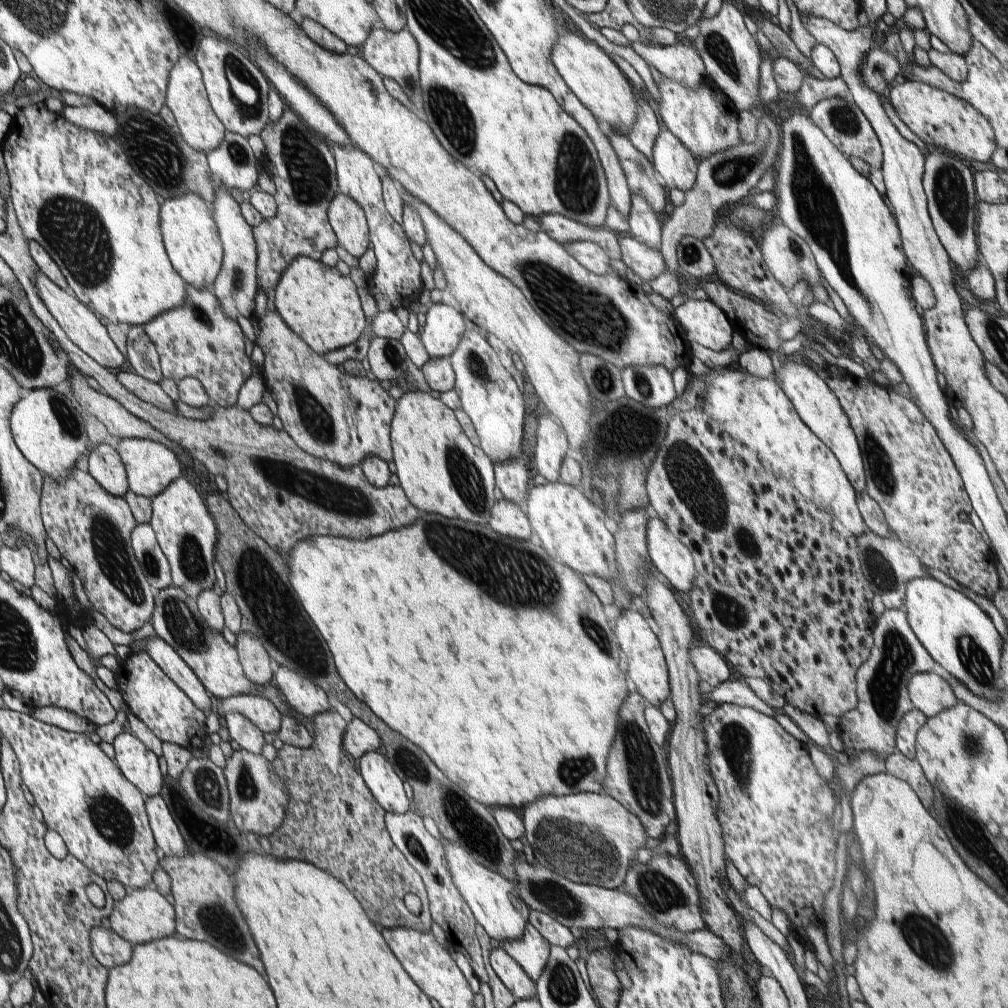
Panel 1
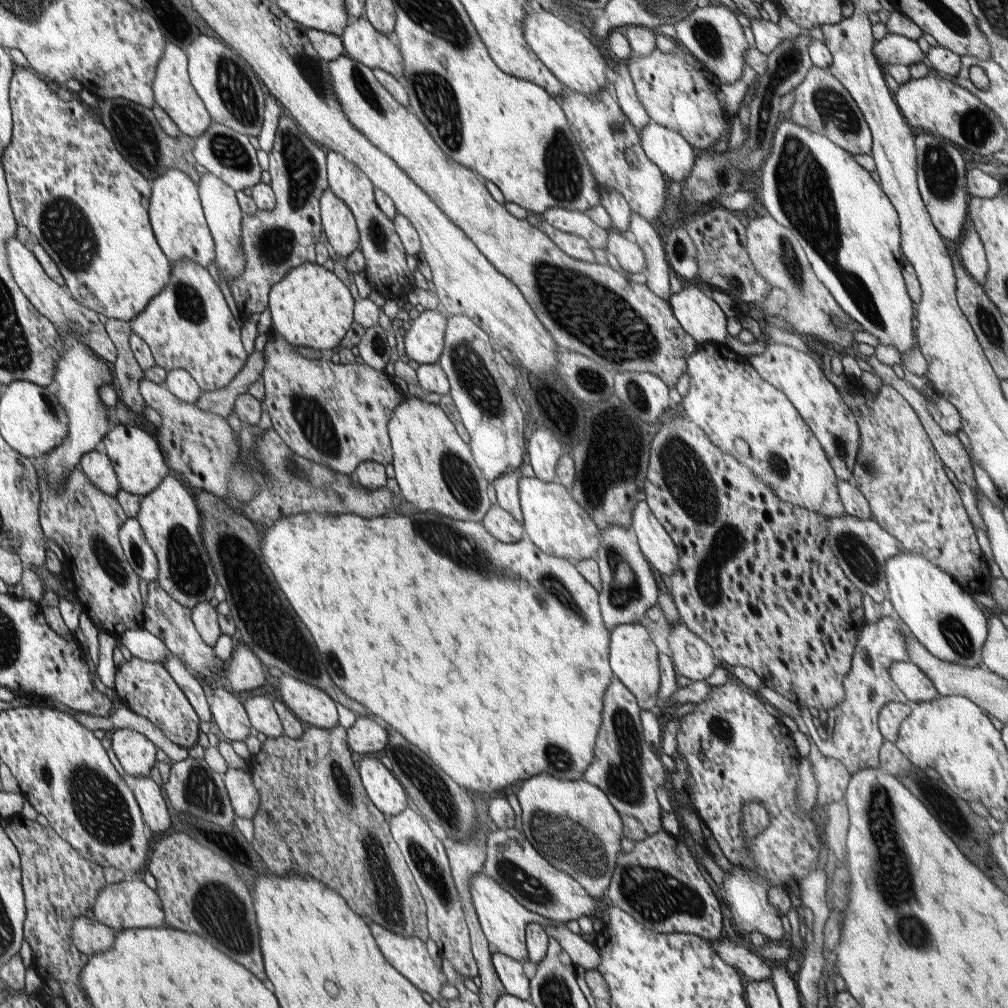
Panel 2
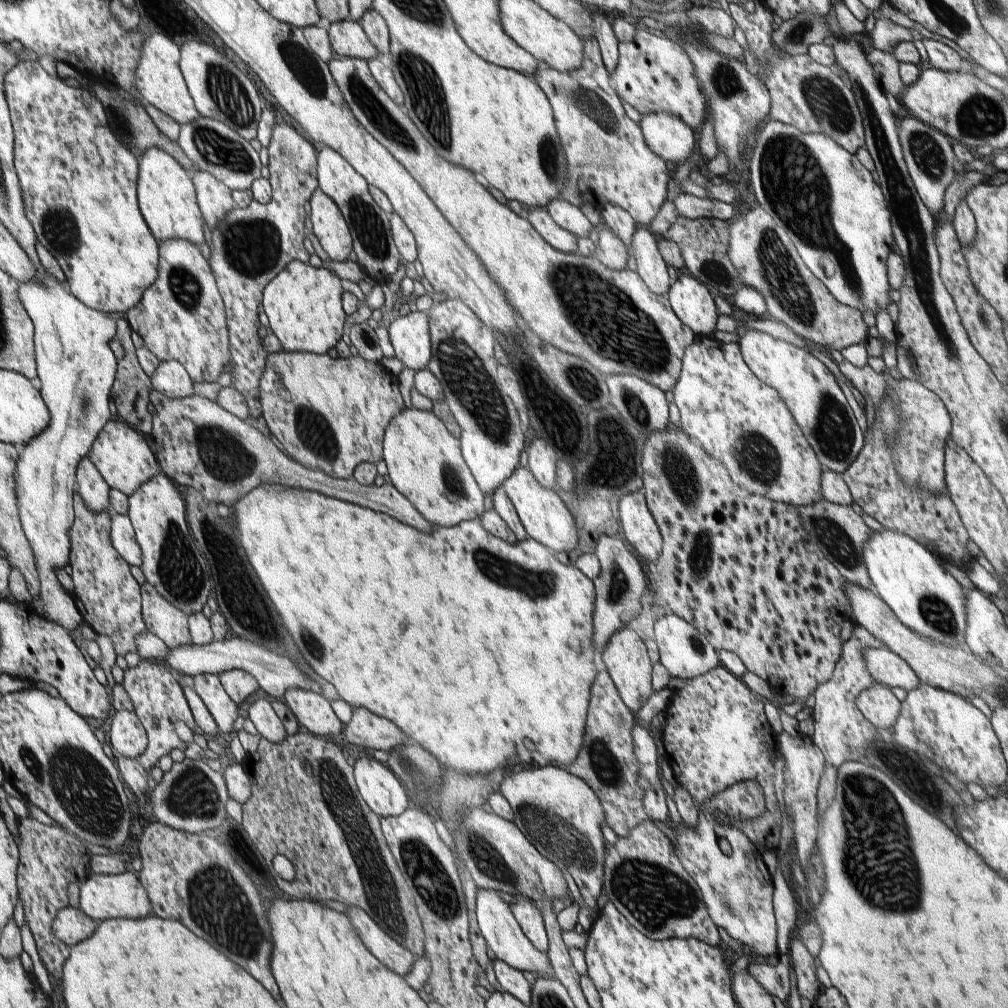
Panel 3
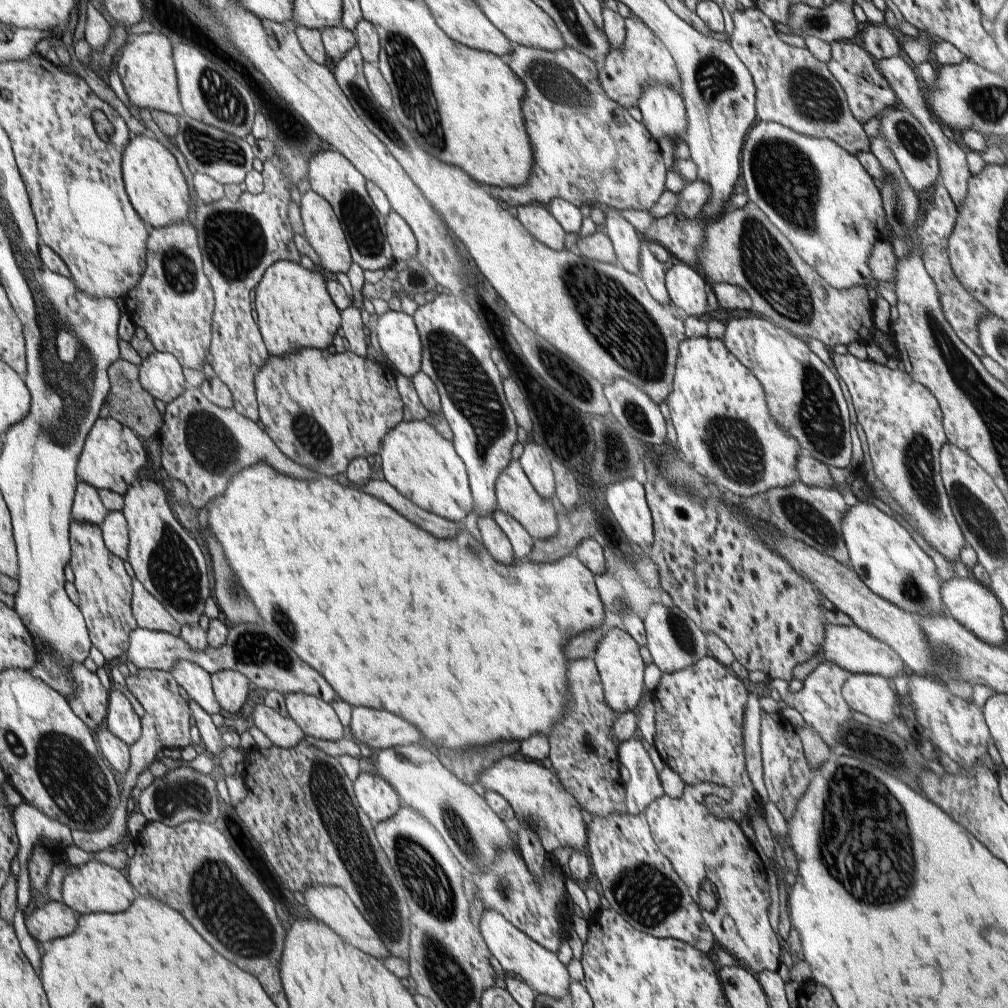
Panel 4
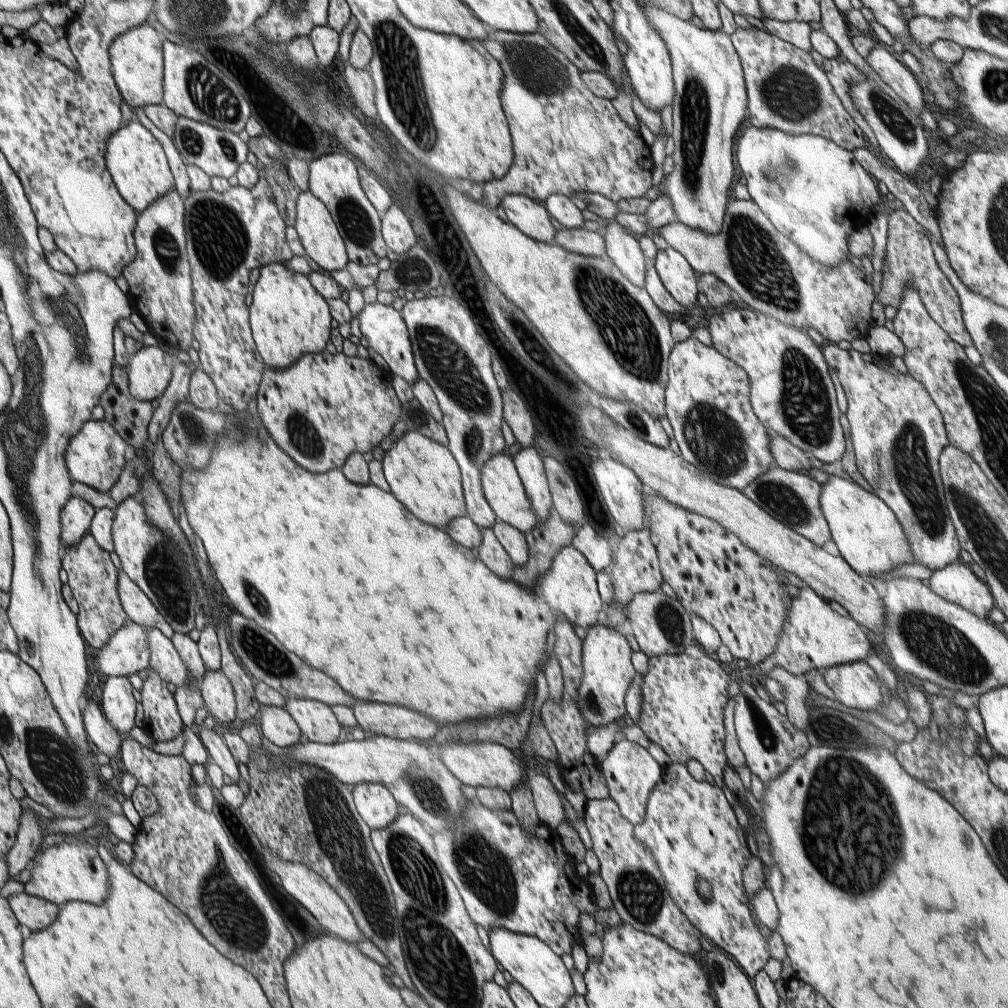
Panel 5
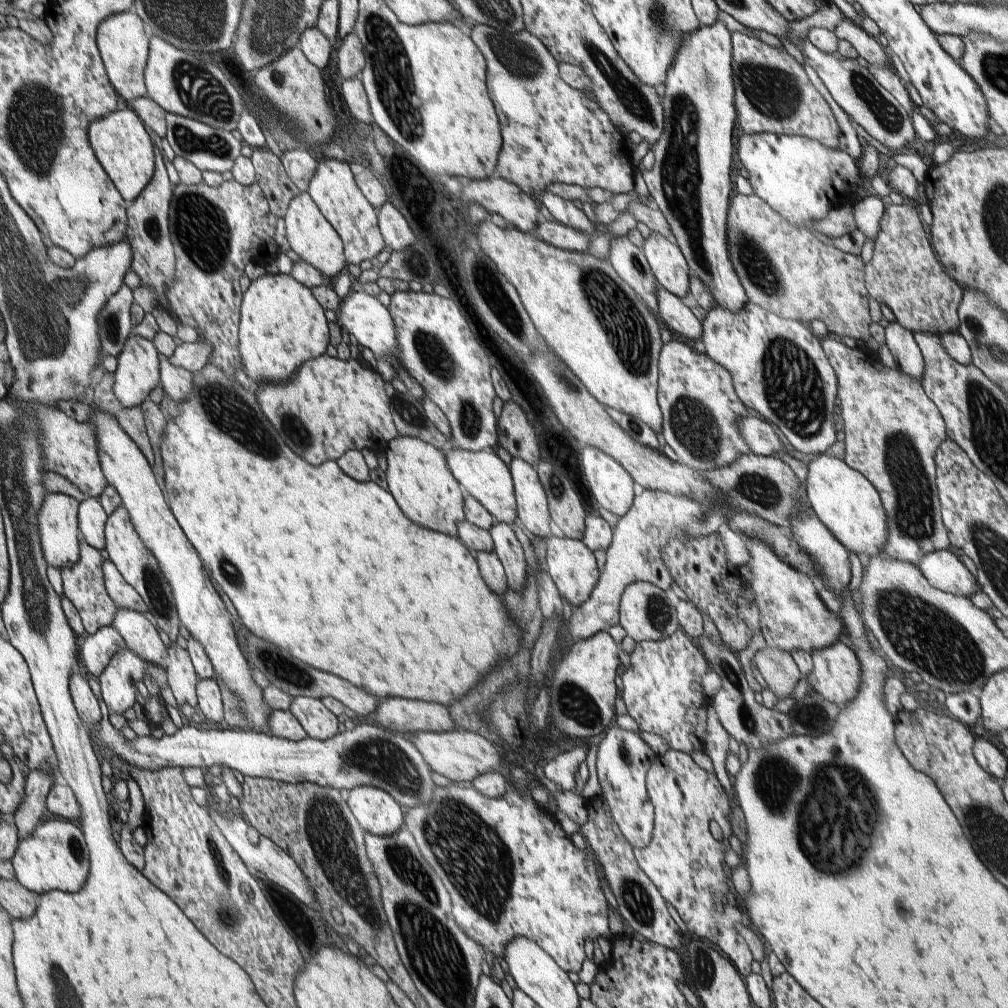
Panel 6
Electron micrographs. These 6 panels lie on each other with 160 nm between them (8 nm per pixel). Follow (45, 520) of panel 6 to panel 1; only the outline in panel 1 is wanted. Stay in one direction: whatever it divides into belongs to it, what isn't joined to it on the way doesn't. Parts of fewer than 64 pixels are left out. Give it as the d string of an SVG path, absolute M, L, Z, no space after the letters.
M101 443L88 457L89 473L102 488L117 497L124 497L130 491L125 464L112 446Z

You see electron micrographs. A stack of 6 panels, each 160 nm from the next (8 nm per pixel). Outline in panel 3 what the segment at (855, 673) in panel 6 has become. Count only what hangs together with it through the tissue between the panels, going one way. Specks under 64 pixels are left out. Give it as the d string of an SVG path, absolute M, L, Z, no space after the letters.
M878 682L856 696L856 706L874 728L886 731L896 725L901 712L901 701L890 687Z

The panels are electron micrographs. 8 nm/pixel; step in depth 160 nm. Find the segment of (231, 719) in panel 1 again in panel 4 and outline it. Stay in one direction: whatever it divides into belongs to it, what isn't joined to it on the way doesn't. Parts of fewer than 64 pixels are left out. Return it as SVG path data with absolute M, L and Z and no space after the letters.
M180 660L168 672L186 690L190 700L194 700L207 714L222 714L220 704L212 690L211 675L204 668L200 668L194 662Z

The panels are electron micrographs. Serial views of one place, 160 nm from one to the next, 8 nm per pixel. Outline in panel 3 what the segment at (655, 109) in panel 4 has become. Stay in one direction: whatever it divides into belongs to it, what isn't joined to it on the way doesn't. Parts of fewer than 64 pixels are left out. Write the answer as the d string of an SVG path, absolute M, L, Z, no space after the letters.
M648 112L639 126L650 150L668 164L686 163L698 146L697 133L674 114Z

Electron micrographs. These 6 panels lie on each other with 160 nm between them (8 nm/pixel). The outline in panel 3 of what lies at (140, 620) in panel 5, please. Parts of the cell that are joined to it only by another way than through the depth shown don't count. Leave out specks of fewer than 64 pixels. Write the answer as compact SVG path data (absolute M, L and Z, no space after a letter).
M153 585L140 586L143 622L148 632L158 636L169 648L193 644L190 638L188 616L178 610Z

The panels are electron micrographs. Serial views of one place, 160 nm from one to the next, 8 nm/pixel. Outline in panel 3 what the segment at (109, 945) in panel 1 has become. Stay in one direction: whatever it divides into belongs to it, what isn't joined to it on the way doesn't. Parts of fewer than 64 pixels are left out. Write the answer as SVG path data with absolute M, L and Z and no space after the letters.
M62 908L54 918L54 936L66 945L78 944L94 934L98 922L89 918L80 908Z

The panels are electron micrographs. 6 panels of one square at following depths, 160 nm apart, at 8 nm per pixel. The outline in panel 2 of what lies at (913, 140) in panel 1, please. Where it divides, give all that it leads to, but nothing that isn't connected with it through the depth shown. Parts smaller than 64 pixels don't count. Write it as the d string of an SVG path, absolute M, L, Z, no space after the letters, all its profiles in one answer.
M887 34L885 38L874 44L874 57L883 64L898 64L910 67L912 64L925 61L924 52L916 41L904 36Z

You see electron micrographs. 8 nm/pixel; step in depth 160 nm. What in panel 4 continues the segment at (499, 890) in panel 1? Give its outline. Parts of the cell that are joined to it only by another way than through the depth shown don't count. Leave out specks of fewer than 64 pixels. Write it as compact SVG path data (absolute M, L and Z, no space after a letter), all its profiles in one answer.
M480 909L482 919L480 930L486 940L490 953L498 960L506 974L522 977L537 995L552 996L556 1000L568 1000L571 977L567 967L558 960L558 956L544 946L540 946L533 938L528 937L516 928L505 916L494 910Z

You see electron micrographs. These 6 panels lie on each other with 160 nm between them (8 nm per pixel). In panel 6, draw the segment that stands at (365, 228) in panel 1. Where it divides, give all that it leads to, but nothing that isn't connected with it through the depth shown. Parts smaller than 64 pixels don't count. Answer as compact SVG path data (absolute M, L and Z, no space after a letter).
M298 193L290 201L284 220L291 249L300 256L302 261L311 264L324 276L330 278L336 276L346 266L347 262L344 262L344 250L342 250L340 235L334 230L310 193Z

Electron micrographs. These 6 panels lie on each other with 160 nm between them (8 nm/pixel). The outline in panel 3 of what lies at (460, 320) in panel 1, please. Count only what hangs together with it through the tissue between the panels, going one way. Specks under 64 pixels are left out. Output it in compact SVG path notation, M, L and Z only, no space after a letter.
M417 311L408 316L398 316L387 329L396 358L405 368L420 371L428 367L430 358L433 358L433 340L430 340L426 313Z

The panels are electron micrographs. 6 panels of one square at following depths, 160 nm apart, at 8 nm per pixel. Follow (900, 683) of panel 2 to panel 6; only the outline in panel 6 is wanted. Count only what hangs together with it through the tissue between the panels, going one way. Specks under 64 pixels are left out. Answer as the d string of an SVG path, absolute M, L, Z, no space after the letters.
M741 536L746 540L752 560L746 566L753 574L751 586L754 591L754 602L761 612L761 633L768 647L785 653L794 650L814 651L828 648L839 641L845 633L843 620L830 611L814 587L807 574L788 566L773 549L762 541Z

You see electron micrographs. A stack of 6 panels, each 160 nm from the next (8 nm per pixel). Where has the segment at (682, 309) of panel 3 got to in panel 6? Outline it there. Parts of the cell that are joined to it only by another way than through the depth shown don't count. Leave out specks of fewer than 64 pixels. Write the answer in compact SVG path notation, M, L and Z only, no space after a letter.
M653 232L644 241L642 250L658 284L678 298L684 298L689 291L689 266L676 242Z

